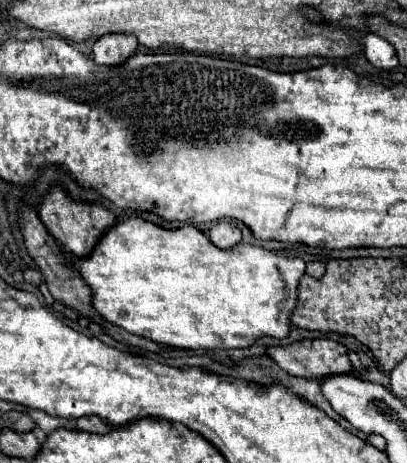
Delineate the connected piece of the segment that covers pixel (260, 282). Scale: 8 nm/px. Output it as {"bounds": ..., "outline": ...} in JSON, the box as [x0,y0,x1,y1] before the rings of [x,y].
{"bounds":[63,217,305,351],"outline":[[[125,217],[115,221],[97,241],[97,245],[93,247],[93,251],[85,257],[77,257],[73,253],[63,251],[63,255],[67,257],[67,265],[73,267],[83,283],[91,289],[91,307],[97,311],[97,315],[101,315],[105,321],[109,321],[111,325],[117,325],[133,335],[151,339],[155,343],[161,345],[171,345],[171,347],[181,347],[181,349],[203,349],[203,351],[211,351],[211,349],[235,349],[235,347],[247,347],[251,345],[257,337],[261,335],[269,335],[269,337],[277,337],[277,339],[285,339],[291,323],[289,323],[289,315],[295,307],[295,299],[297,299],[297,281],[299,277],[305,273],[305,261],[303,259],[285,259],[275,255],[273,251],[267,251],[263,247],[253,247],[253,245],[245,245],[245,243],[237,243],[233,249],[219,249],[215,247],[209,237],[205,233],[201,233],[197,227],[193,225],[185,225],[179,229],[163,229],[151,221],[145,221],[141,217]]]}

